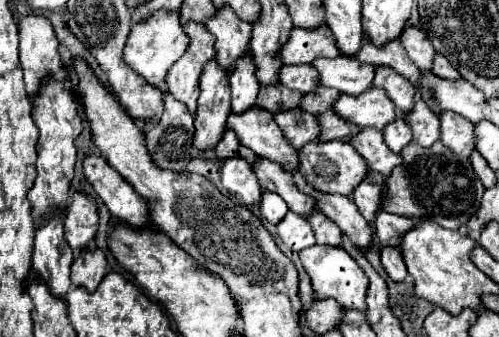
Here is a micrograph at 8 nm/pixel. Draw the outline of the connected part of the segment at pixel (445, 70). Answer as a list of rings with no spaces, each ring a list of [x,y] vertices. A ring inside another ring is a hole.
[[[437,54],[435,56],[435,66],[433,66],[433,70],[431,70],[435,76],[439,76],[439,78],[445,78],[445,80],[461,80],[461,74],[451,66],[451,62],[445,58],[445,56],[441,56],[441,54]]]

